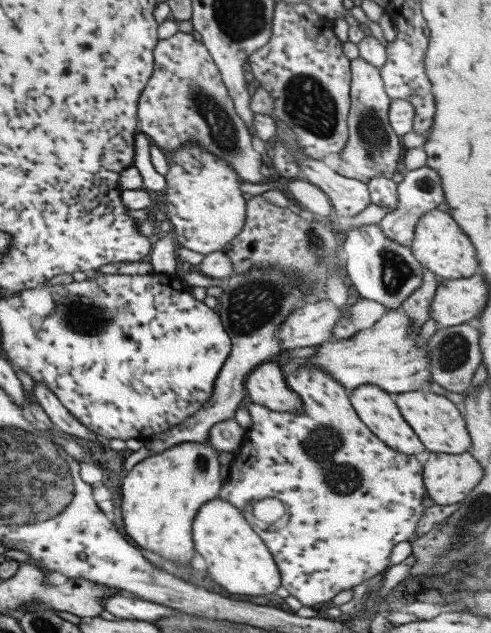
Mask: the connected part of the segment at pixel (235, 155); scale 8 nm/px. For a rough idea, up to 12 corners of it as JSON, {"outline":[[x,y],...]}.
{"outline":[[159,40],[138,121],[163,151],[195,141],[268,182],[202,40]]}

